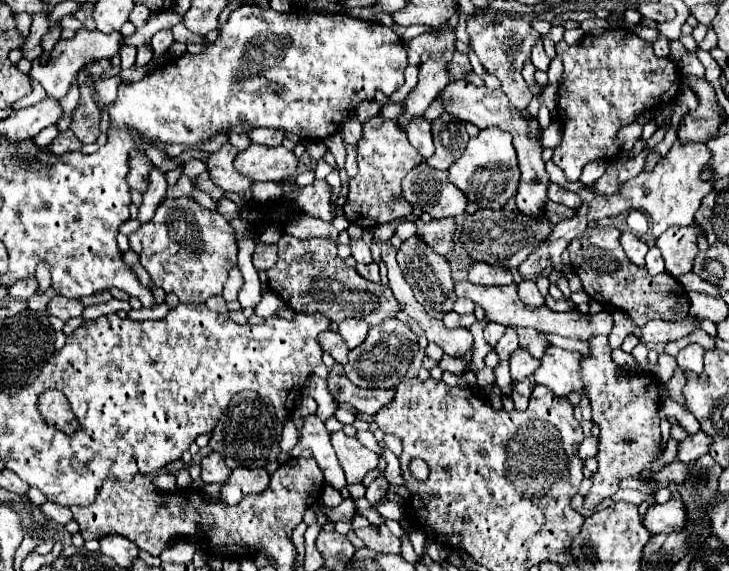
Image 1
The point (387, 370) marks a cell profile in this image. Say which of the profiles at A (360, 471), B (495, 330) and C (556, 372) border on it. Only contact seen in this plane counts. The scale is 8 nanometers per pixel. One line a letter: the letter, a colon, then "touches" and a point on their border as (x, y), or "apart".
A: apart
B: apart
C: apart

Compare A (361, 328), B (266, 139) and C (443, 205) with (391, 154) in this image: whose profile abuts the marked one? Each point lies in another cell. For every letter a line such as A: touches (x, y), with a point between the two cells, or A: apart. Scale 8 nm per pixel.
A: apart
B: apart
C: touches (401, 184)

